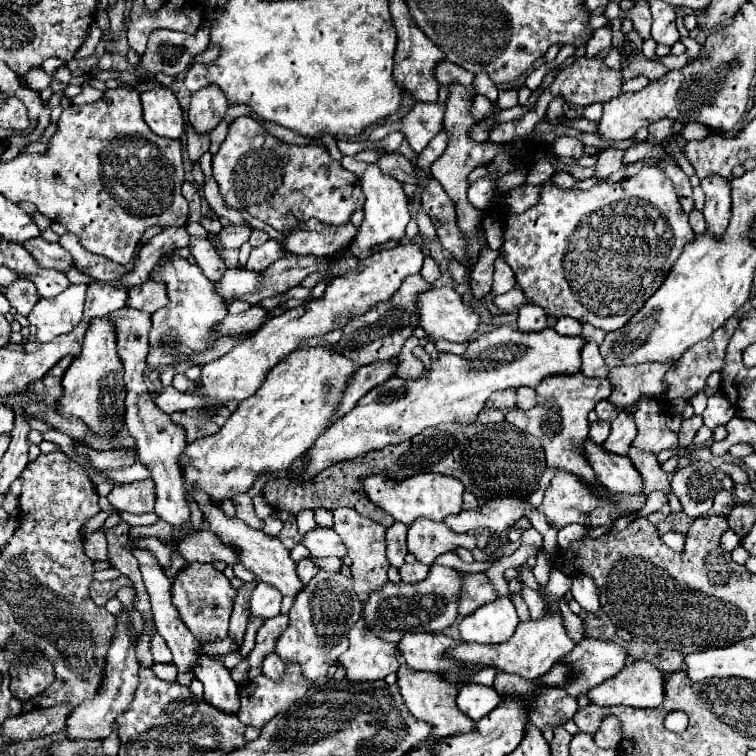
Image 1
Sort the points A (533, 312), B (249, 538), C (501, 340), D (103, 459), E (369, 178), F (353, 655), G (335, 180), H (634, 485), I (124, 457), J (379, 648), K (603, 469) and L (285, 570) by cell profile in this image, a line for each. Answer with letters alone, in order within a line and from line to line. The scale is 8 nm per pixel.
A
B L
C
D I
E
F J
G
H K

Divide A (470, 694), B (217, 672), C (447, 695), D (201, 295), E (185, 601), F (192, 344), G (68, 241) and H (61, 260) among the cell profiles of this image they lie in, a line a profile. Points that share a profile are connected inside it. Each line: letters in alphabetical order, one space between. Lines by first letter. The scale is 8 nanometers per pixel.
A
B
C
D F
E
G
H

